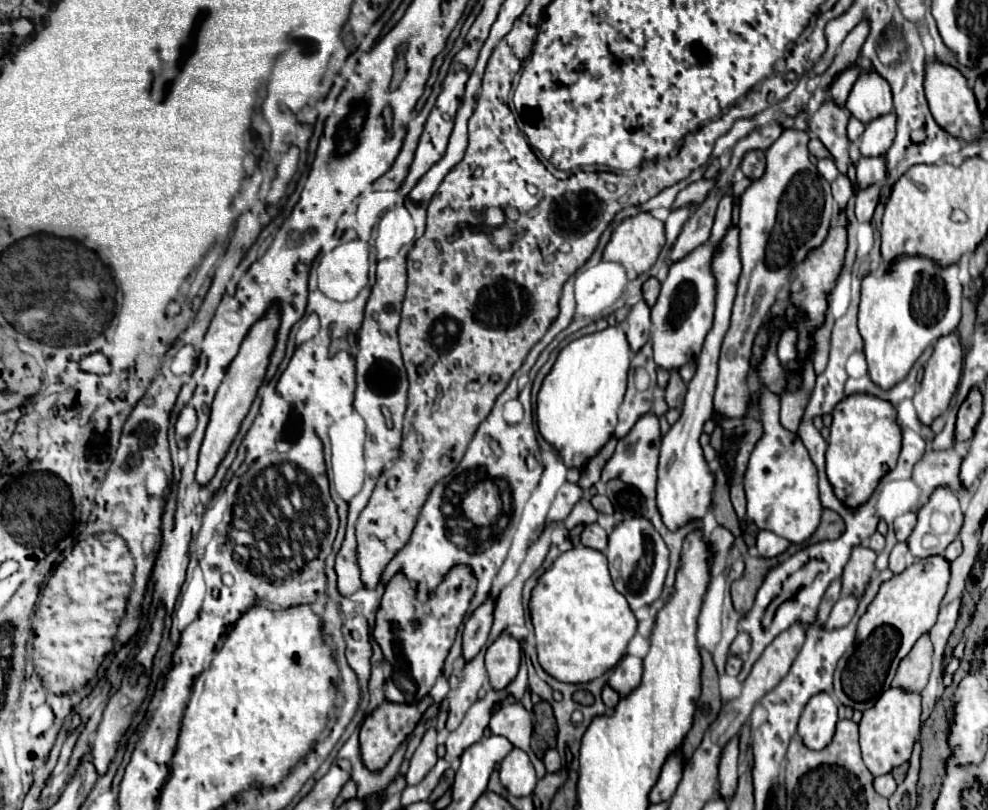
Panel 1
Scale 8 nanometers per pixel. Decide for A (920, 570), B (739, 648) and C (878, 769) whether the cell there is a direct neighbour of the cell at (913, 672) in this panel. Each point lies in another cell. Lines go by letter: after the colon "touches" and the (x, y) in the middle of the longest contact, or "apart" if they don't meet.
A: touches (904, 657)
B: apart
C: touches (905, 689)

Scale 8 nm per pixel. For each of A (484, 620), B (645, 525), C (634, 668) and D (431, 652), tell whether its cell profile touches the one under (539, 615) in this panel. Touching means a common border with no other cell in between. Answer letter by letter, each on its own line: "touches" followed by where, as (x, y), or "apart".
A: apart
B: touches (614, 585)
C: touches (617, 662)
D: apart

